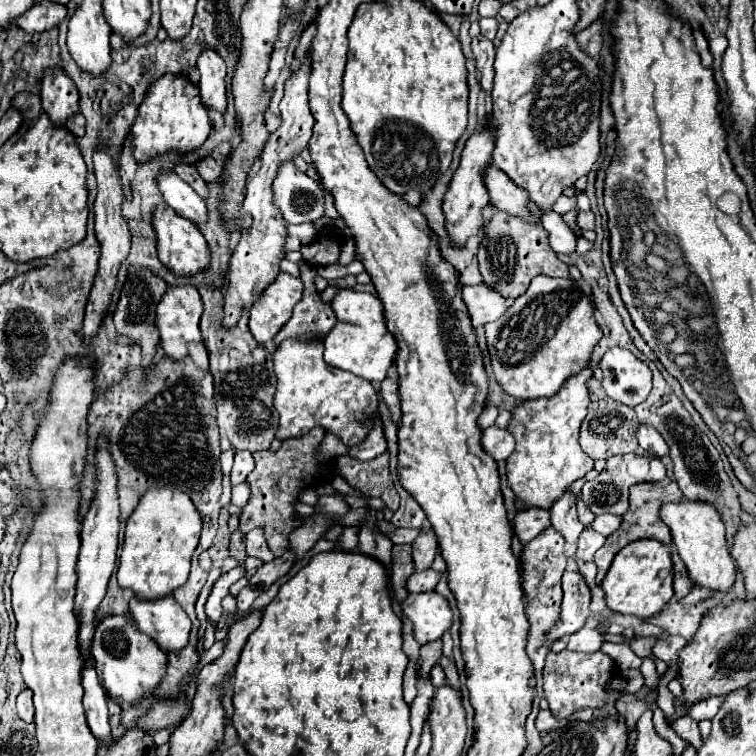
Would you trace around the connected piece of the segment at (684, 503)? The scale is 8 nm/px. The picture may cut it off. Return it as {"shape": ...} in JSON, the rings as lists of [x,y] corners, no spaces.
{"shape":[[[680,499],[676,503],[664,503],[660,507],[660,519],[668,525],[672,543],[676,545],[690,573],[690,579],[696,585],[726,593],[734,583],[736,563],[730,557],[728,543],[724,537],[724,523],[718,517],[718,511],[714,511],[714,505],[706,501],[690,501],[690,499]]]}

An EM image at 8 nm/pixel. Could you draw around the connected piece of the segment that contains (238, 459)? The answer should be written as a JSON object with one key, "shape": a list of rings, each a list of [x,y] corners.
{"shape":[[[238,451],[236,457],[234,457],[234,467],[232,467],[232,485],[238,485],[238,483],[244,483],[246,477],[252,473],[254,469],[254,457],[250,451]]]}

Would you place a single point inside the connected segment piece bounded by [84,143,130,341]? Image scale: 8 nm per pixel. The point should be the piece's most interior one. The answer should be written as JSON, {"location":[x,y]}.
{"location":[112,232]}

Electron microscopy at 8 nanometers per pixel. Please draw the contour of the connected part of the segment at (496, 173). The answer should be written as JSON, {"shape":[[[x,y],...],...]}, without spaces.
{"shape":[[[492,163],[486,167],[484,173],[484,181],[486,181],[486,189],[490,195],[490,203],[500,209],[506,211],[510,215],[518,215],[524,219],[530,219],[530,213],[526,209],[528,203],[528,191],[522,187],[516,187],[508,175],[502,175],[502,171],[498,167],[494,167]]]}

